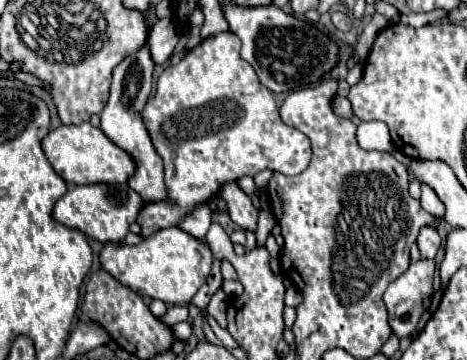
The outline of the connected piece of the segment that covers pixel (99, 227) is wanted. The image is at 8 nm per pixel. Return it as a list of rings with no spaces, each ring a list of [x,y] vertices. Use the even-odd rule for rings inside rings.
[[[103,183],[71,185],[69,191],[55,203],[53,217],[65,227],[79,229],[87,237],[97,239],[101,243],[107,243],[107,241],[119,243],[127,237],[129,227],[131,223],[137,221],[143,205],[145,201],[133,189],[129,189],[127,183],[123,185],[103,185]]]

